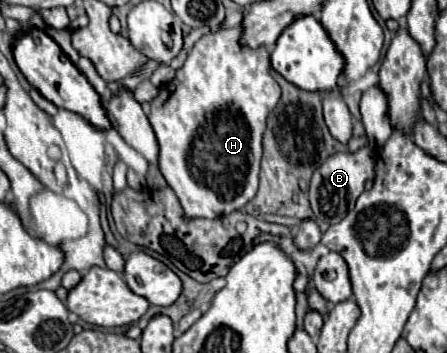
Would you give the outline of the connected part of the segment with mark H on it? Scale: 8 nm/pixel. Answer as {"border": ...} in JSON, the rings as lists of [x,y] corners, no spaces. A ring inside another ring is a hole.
{"border":[[[234,26],[234,28],[226,28],[220,32],[210,32],[204,34],[194,46],[192,52],[188,52],[188,58],[184,62],[184,66],[176,72],[174,78],[174,92],[170,94],[170,98],[166,102],[152,102],[152,114],[150,114],[150,124],[154,128],[154,134],[158,138],[158,146],[160,146],[160,172],[166,178],[168,186],[174,190],[174,194],[178,196],[186,218],[218,218],[224,214],[230,214],[234,210],[244,208],[258,190],[258,172],[260,172],[260,160],[262,160],[262,134],[266,130],[266,118],[268,114],[278,106],[280,102],[280,86],[278,82],[272,78],[270,74],[270,52],[266,46],[258,46],[258,48],[250,48],[246,44],[242,44],[244,36],[244,28],[242,26]]]}

